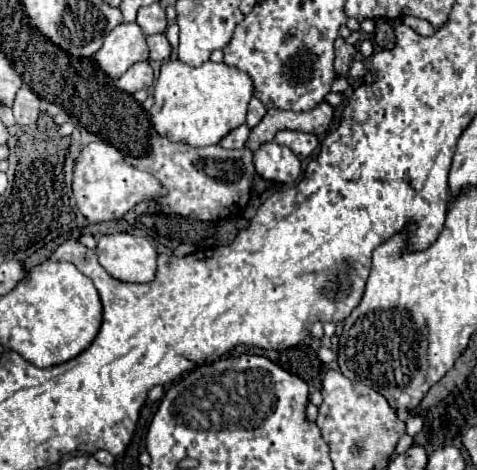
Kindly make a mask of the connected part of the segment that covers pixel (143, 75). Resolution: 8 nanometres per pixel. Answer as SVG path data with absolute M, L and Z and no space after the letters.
M137 62L115 84L121 90L133 94L133 92L137 92L141 88L149 88L153 84L153 70L147 62Z

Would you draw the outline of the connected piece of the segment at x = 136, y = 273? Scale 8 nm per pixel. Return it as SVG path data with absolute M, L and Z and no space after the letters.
M133 234L101 236L97 244L99 264L121 282L147 284L157 274L157 250L143 238Z

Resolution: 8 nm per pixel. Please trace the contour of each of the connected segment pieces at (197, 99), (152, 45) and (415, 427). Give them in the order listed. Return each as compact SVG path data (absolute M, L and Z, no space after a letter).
M179 60L163 62L159 80L153 90L155 104L151 108L151 124L157 134L191 146L219 144L231 130L245 124L249 100L253 98L253 80L247 72L233 68L225 62L215 64L207 60L203 66L193 68Z
M153 34L153 36L147 36L147 44L149 44L149 50L151 50L151 56L149 60L169 60L171 52L173 52L173 46L169 44L167 36L165 34Z
M398 412L397 416L407 424L407 434L409 436L415 436L423 428L423 418L419 418L419 416L413 418L409 412Z

